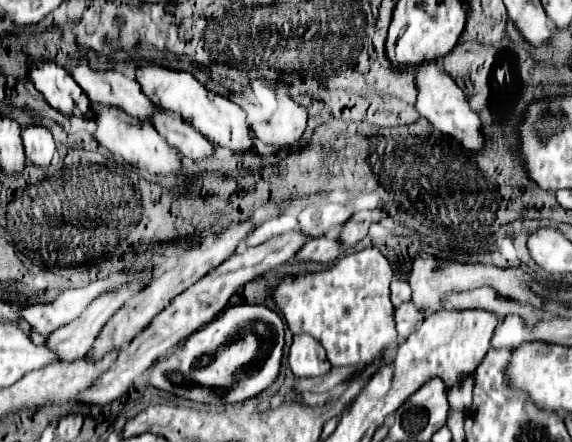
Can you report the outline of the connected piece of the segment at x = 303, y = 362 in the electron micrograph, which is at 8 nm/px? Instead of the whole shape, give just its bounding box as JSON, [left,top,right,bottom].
[288,335,330,377]

